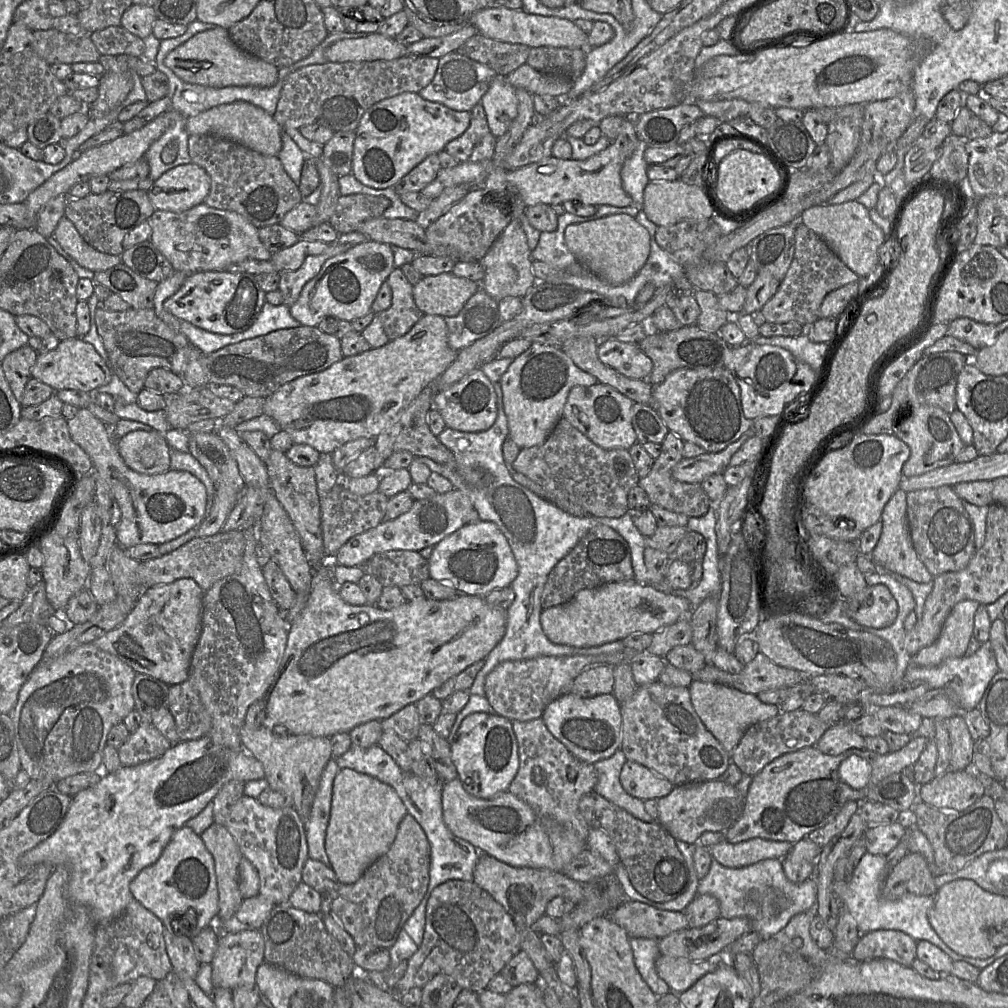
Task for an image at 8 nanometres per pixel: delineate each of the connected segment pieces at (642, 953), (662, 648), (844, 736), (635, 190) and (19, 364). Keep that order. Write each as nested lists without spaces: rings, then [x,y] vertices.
[[[630,937],[629,942],[635,966],[651,991],[658,997],[670,992],[669,985],[656,971],[655,961],[660,955],[657,940]]]
[[[682,619],[665,626],[661,630],[653,633],[652,636],[650,646],[643,652],[648,652],[663,658],[674,647],[691,643],[692,627],[688,619]]]
[[[838,721],[825,731],[814,746],[824,754],[837,756],[848,750],[865,749],[864,740],[846,721]]]
[[[638,139],[634,152],[623,164],[620,172],[622,187],[633,200],[633,207],[642,210],[644,189],[649,183],[648,164],[644,159],[646,143]]]
[[[28,344],[9,353],[1,361],[5,378],[17,401],[21,401],[24,389],[31,378],[31,369],[36,363],[38,352]]]

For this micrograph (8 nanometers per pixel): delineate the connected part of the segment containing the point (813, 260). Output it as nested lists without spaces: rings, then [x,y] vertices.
[[[801,222],[796,224],[795,249],[792,263],[780,282],[779,288],[774,296],[763,306],[761,311],[756,314],[758,321],[769,323],[784,324],[795,321],[801,325],[814,324],[819,319],[821,304],[830,292],[852,282],[858,282],[860,276],[849,269],[830,247],[817,234],[810,230]]]

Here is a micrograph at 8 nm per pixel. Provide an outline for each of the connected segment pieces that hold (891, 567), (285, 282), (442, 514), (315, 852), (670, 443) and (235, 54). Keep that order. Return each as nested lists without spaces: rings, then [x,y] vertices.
[[[898,488],[885,504],[880,519],[882,532],[870,557],[877,568],[895,572],[918,583],[928,583],[934,579],[934,576],[919,559],[914,549],[907,520],[906,494],[905,491]]]
[[[330,245],[324,253],[307,257],[298,270],[279,272],[278,291],[283,296],[283,304],[291,307],[299,298],[305,284],[319,273],[321,267],[328,259],[346,252],[353,246],[355,245]]]
[[[453,489],[446,493],[436,493],[430,498],[415,500],[410,510],[393,520],[384,519],[376,527],[350,538],[329,562],[346,567],[362,566],[377,553],[391,550],[420,551],[434,547],[462,526],[479,521],[469,495]]]
[[[335,759],[329,760],[322,773],[311,813],[304,821],[309,857],[327,866],[330,866],[330,861],[325,850],[325,837],[331,811],[333,782],[339,770]]]
[[[669,431],[661,444],[661,453],[655,459],[650,473],[640,478],[638,485],[647,493],[650,502],[657,504],[666,510],[689,517],[701,517],[705,515],[715,504],[711,502],[703,490],[701,483],[685,483],[672,477],[672,469],[683,457],[684,441]]]
[[[223,27],[196,34],[175,48],[164,64],[187,83],[223,88],[228,86],[271,87],[278,80],[278,68],[241,50]]]

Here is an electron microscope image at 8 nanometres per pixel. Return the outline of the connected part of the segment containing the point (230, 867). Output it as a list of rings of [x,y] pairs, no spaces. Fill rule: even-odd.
[[[213,823],[200,837],[214,859],[218,890],[218,924],[231,918],[243,901],[239,890],[239,864],[243,855],[224,825]]]

